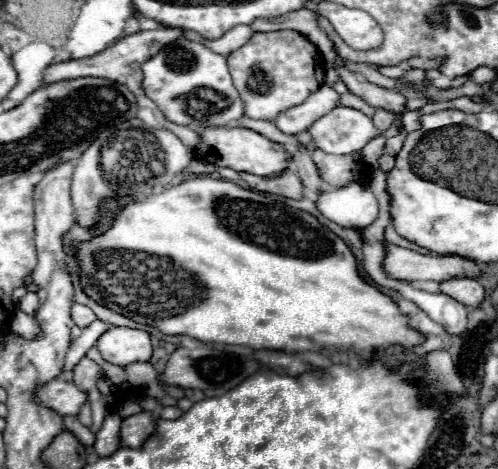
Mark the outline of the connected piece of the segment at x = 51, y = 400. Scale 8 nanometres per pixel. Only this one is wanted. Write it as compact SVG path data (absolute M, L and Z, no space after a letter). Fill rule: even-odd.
M56 378L56 380L50 380L48 384L36 386L34 400L38 404L44 404L46 408L54 408L62 416L66 416L66 414L76 416L78 410L82 408L82 404L86 402L86 394L80 388L76 388L74 384L70 384L62 378Z

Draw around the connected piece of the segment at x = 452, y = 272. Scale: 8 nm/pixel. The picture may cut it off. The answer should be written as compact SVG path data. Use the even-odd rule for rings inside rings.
M386 244L384 254L384 272L396 280L450 280L452 276L468 276L474 278L480 268L472 260L464 260L458 256L436 256L436 254L420 254L410 248L400 248L396 244Z

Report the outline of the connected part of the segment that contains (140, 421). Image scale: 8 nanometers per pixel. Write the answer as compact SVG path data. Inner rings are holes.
M140 412L136 416L128 416L120 426L120 446L124 448L140 448L144 440L152 434L154 416L150 412Z

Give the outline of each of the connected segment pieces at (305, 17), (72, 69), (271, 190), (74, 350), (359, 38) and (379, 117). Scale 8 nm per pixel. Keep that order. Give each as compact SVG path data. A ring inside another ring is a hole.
M300 8L296 12L288 12L288 16L260 18L260 20L256 20L252 24L252 30L256 30L256 32L270 32L270 30L296 30L296 32L300 32L324 56L324 62L326 62L326 84L334 84L334 82L340 80L340 76L332 68L332 64L336 62L334 44L330 42L326 32L320 30L320 26L316 24L316 14L314 12L310 12L306 8Z
M156 28L156 30L148 30L148 32L134 32L130 36L120 38L118 42L114 42L112 46L108 46L106 50L102 50L90 58L66 60L66 62L48 66L44 70L44 84L48 86L48 84L60 82L60 80L72 80L72 78L84 78L84 76L108 78L108 80L116 80L118 84L132 88L132 92L136 92L136 96L138 96L140 106L154 108L154 102L144 94L142 78L140 78L140 66L144 64L144 60L150 60L152 56L156 56L156 52L160 52L160 48L164 48L164 44L170 44L172 40L176 40L180 36L182 36L182 30L178 30L178 28Z
M288 166L282 174L276 174L272 178L262 178L262 176L252 176L252 174L240 174L242 180L250 184L250 188L258 192L268 192L268 194L278 194L284 198L302 198L302 184L300 178L296 176L294 166Z
M94 320L90 326L86 326L86 328L82 330L82 334L70 342L70 348L68 348L68 354L66 354L64 370L62 370L62 372L72 370L72 368L78 364L78 360L96 344L96 340L100 338L100 334L102 334L104 330L108 330L108 328L110 328L110 324L104 324L104 322L100 322L100 320Z
M330 2L330 6L320 6L320 14L330 20L336 34L354 50L372 50L384 42L382 28L364 10L352 10Z
M378 108L376 114L372 116L372 122L374 122L374 126L380 132L386 132L396 120L398 120L398 114L396 112L388 112L388 110L382 110L382 108Z

